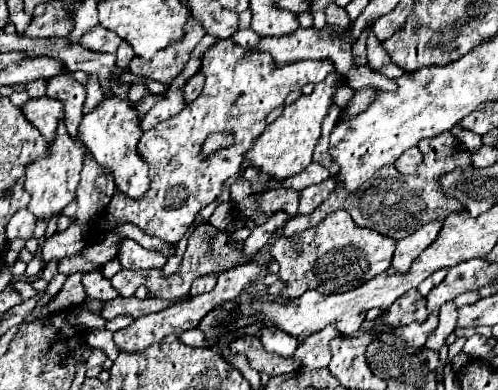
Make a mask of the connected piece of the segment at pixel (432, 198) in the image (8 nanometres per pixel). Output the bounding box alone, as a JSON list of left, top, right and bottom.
[283,131,473,239]

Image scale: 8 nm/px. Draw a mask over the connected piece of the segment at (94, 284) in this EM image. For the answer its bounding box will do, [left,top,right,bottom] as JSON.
[81,271,117,301]

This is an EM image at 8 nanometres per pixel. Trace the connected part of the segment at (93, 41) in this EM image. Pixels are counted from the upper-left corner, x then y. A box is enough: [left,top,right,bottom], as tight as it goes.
[81,25,121,53]

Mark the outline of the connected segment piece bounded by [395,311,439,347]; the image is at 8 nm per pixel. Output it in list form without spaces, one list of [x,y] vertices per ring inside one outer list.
[[[435,311],[423,323],[411,323],[411,325],[397,329],[395,337],[405,337],[409,347],[423,347],[427,337],[437,329],[437,325],[439,325],[439,313]]]

